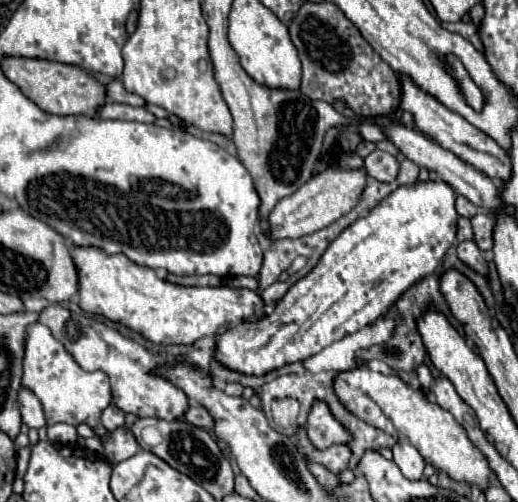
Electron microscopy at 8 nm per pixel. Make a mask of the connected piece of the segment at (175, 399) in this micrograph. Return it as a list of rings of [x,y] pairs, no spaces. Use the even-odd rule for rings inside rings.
[[[48,305],[46,309],[42,309],[38,321],[50,327],[54,337],[62,341],[66,351],[74,357],[74,361],[78,361],[82,369],[104,371],[110,377],[112,403],[118,405],[122,411],[134,413],[136,417],[158,417],[164,421],[176,421],[188,409],[186,393],[154,373],[158,365],[174,361],[166,361],[158,353],[150,353],[136,341],[122,337],[116,329],[110,329],[92,317],[72,313],[60,305]]]

